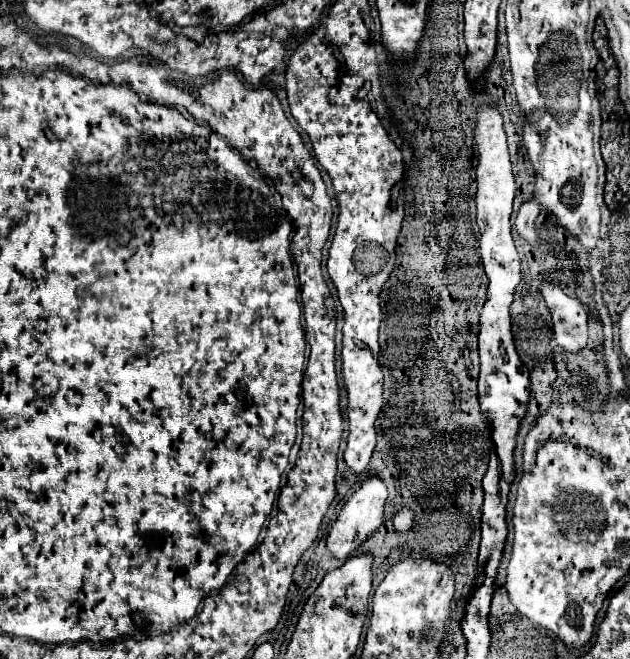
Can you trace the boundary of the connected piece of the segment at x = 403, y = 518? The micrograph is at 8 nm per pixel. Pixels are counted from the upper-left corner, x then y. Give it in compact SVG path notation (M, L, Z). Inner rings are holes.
M401 507L393 517L393 527L397 533L407 533L413 529L413 521L415 521L415 511L409 507Z

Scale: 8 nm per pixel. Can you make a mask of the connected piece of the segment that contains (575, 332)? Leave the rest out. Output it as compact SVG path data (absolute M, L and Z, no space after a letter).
M551 273L543 275L541 295L553 315L555 341L565 351L581 351L587 343L587 313L583 305L577 299L565 295Z

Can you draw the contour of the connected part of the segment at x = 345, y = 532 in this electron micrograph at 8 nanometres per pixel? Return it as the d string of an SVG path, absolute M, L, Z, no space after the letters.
M373 475L367 481L363 481L363 485L349 497L349 501L341 509L341 515L331 525L331 531L329 531L329 537L327 537L327 547L335 557L347 559L353 551L357 551L357 547L363 541L367 541L377 531L377 527L383 521L383 505L387 501L387 495L389 493L387 493L385 483L377 475Z

